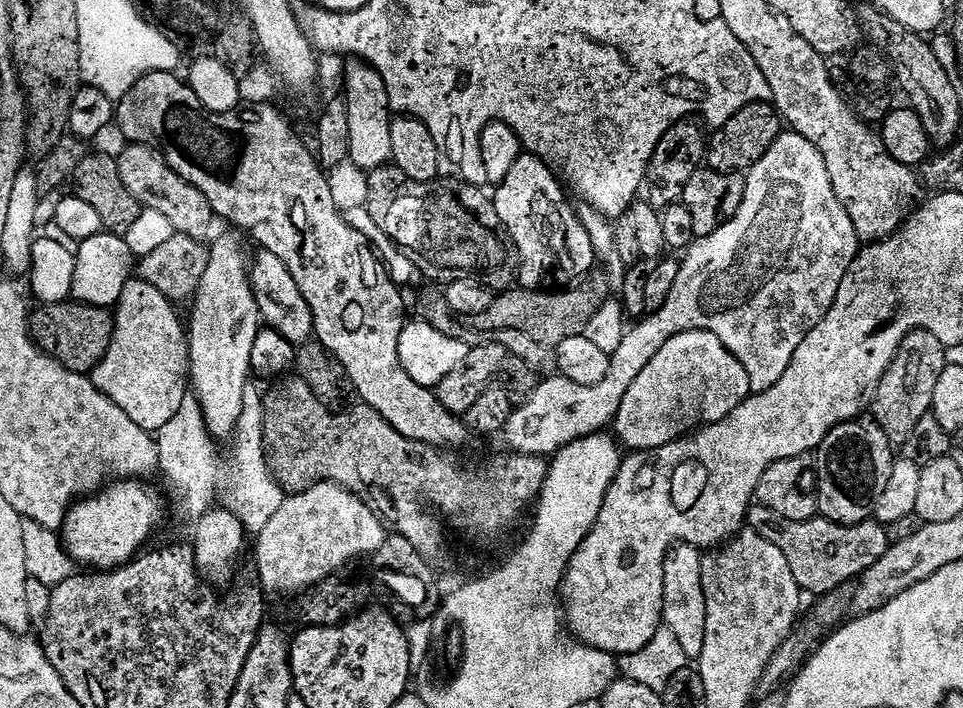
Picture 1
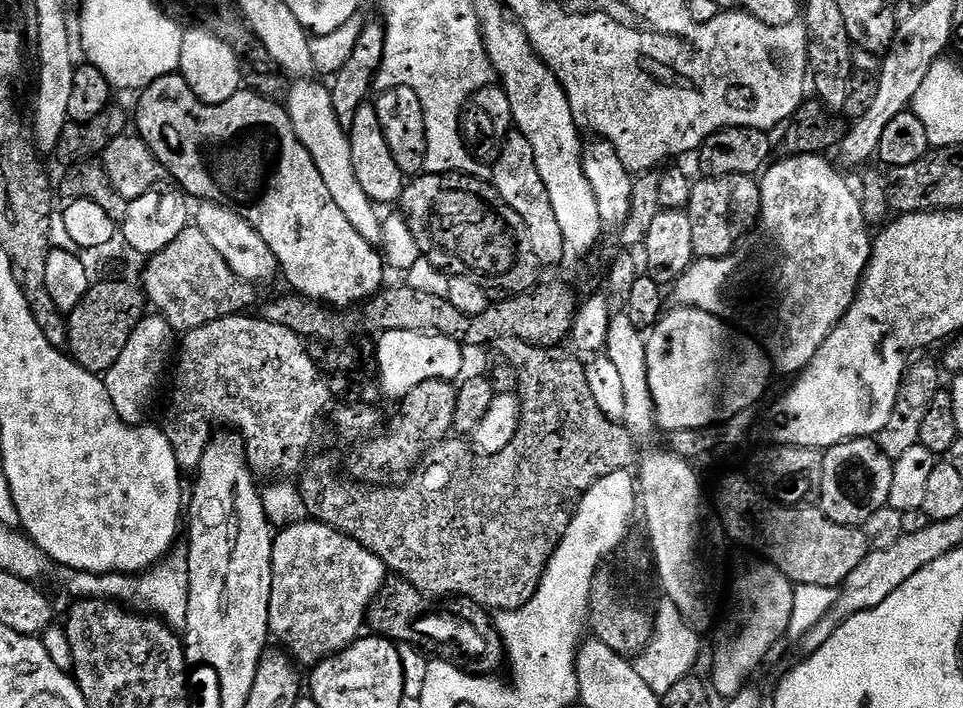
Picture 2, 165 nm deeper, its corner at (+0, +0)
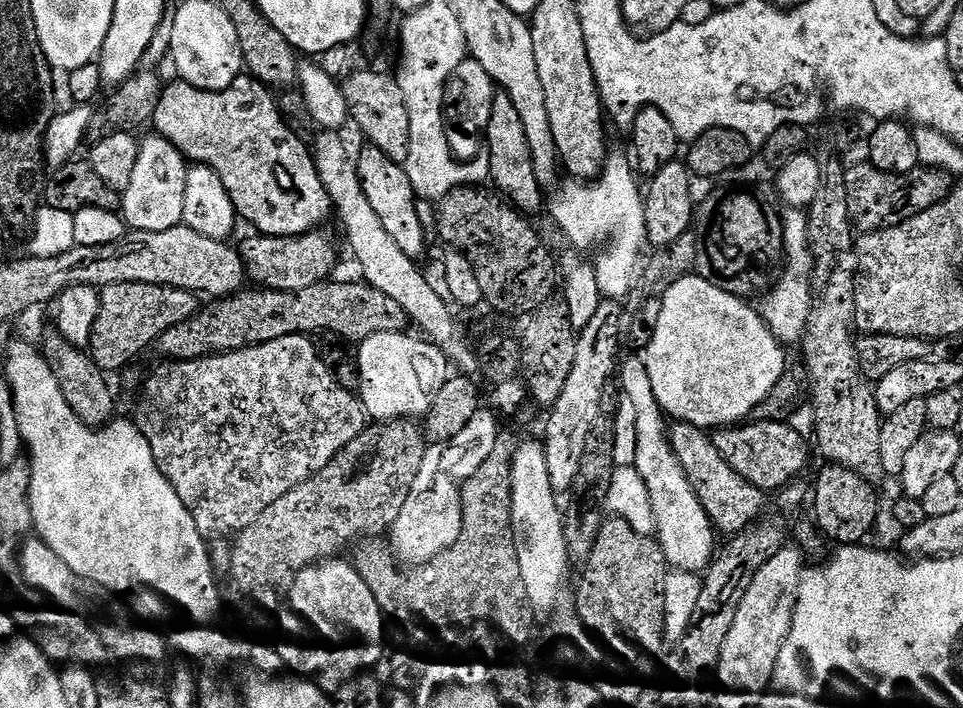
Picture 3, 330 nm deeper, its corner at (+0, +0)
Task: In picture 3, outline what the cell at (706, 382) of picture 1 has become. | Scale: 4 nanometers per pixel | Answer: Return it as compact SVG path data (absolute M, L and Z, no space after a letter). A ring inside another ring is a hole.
M695 274L684 275L663 289L658 330L654 330L650 346L643 349L642 359L646 374L650 374L650 386L654 386L654 398L658 398L665 417L705 430L739 424L749 419L751 411L778 384L786 369L785 345L768 331L759 311L748 304Z

